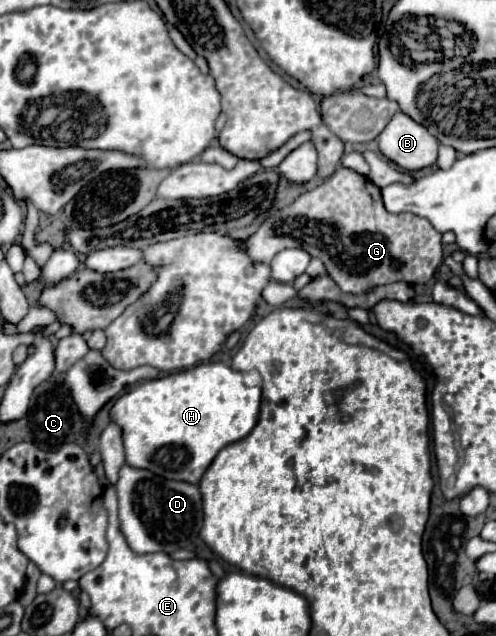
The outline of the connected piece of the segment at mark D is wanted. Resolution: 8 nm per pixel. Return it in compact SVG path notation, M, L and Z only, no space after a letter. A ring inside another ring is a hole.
M123 465L119 469L115 491L119 501L119 527L135 553L173 553L175 549L189 547L197 539L203 525L199 485L167 481L151 471Z

